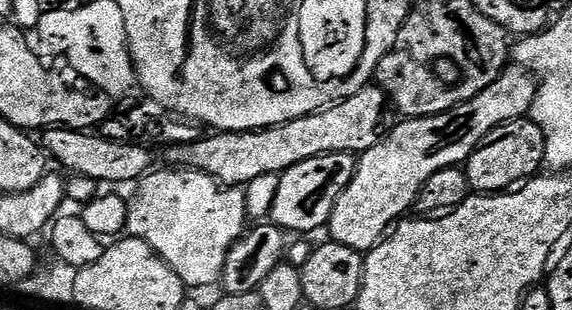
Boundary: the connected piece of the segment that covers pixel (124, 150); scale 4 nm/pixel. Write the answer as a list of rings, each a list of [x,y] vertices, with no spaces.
[[[51,127],[44,132],[43,147],[57,163],[67,167],[67,171],[91,177],[99,185],[105,183],[130,183],[136,184],[145,178],[154,166],[153,155],[148,151],[148,146],[140,143],[124,143],[101,133],[88,131],[72,131],[69,127]]]

